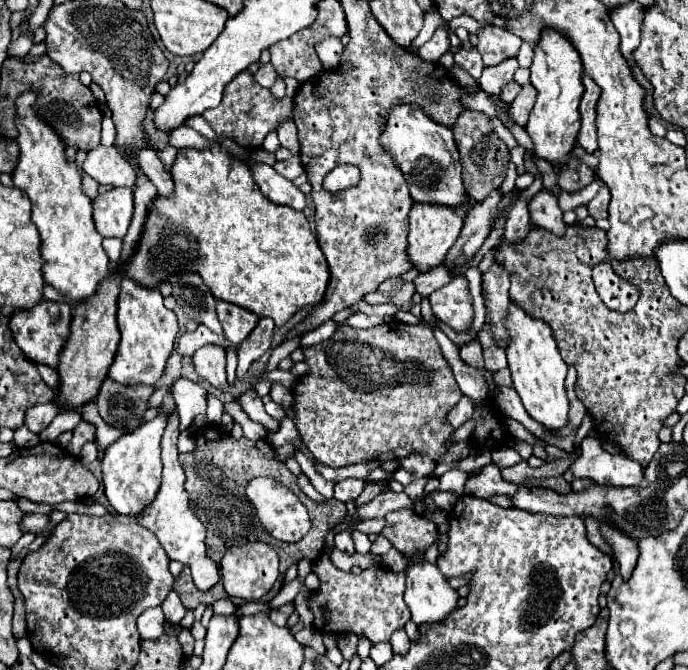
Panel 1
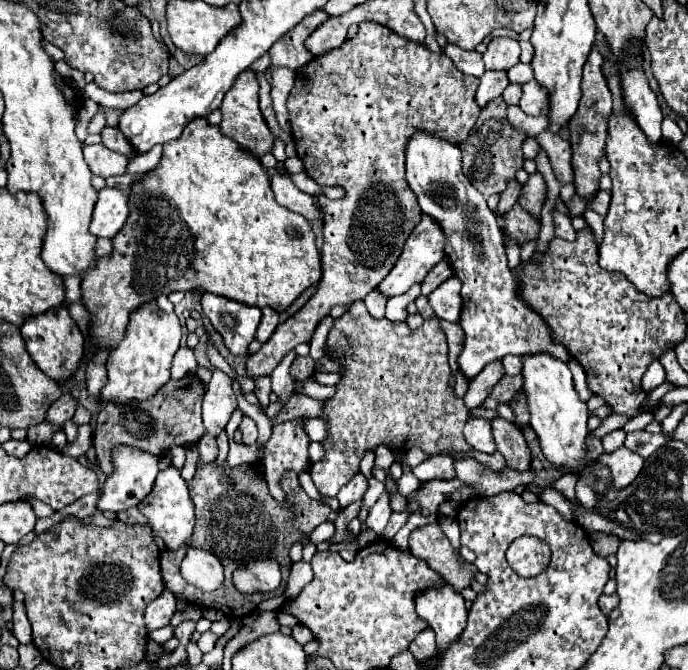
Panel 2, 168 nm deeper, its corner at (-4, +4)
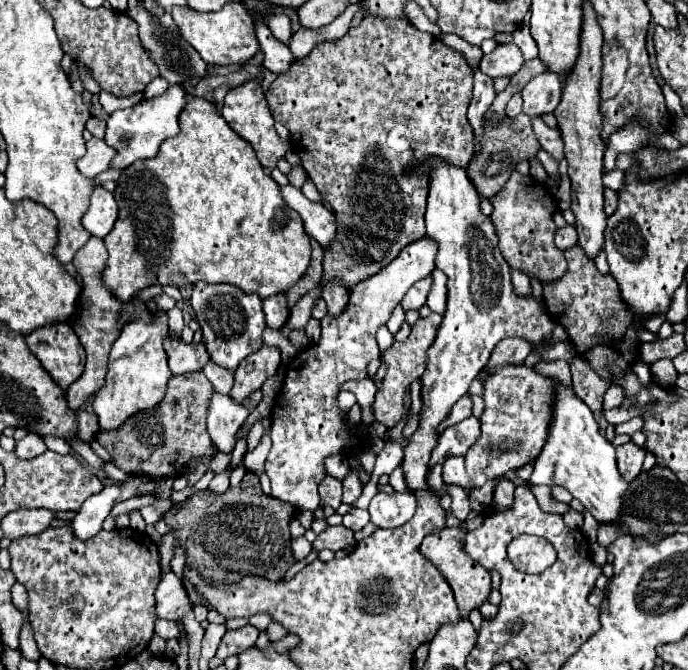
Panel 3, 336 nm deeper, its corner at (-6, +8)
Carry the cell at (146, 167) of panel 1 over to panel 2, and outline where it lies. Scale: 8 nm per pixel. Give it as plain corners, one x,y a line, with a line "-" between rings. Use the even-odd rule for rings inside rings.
105,126
105,128
101,130
101,138
103,138
103,146
107,146
109,150
121,152
121,154
125,154
127,158
133,158
133,156
135,156
135,150
131,148
131,144
125,140
125,136
123,136
117,128

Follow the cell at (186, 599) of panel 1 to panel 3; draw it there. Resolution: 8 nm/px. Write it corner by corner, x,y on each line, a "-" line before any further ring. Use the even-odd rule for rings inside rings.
253,472
243,476
243,486
229,488
225,494
215,494
209,488
195,492
179,512
163,516
171,530
161,536
161,570
167,572
167,564
173,560
175,548
183,548
187,564
201,570
211,582
233,584
237,582
237,572
241,576
257,574
279,582
295,564
289,536
293,514
295,506
267,496

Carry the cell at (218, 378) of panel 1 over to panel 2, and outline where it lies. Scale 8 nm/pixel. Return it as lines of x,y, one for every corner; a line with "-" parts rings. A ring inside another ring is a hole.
213,370
213,378
207,384
203,398
203,426
209,434
219,436
231,414
237,410
237,396
233,392
233,380
221,370

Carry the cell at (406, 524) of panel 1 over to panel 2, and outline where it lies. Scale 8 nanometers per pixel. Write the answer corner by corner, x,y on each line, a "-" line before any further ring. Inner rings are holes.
433,522
431,526
421,526
413,530
409,548
415,558
423,558
435,572
439,572
445,584
449,584
455,592
463,592
471,586
473,572
461,566
455,548
447,540
439,524

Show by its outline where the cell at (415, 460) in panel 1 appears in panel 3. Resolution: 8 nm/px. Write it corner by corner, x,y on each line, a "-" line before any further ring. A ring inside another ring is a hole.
451,456
443,464
443,480
445,484
457,484
467,490
473,488
471,480
465,476
465,460
463,456

